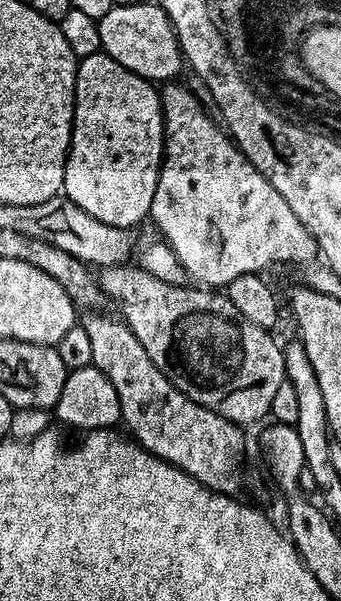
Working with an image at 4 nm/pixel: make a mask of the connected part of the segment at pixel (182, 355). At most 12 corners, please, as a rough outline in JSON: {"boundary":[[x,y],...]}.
{"boundary":[[139,264],[98,284],[190,400],[244,427],[286,379],[269,330]]}

